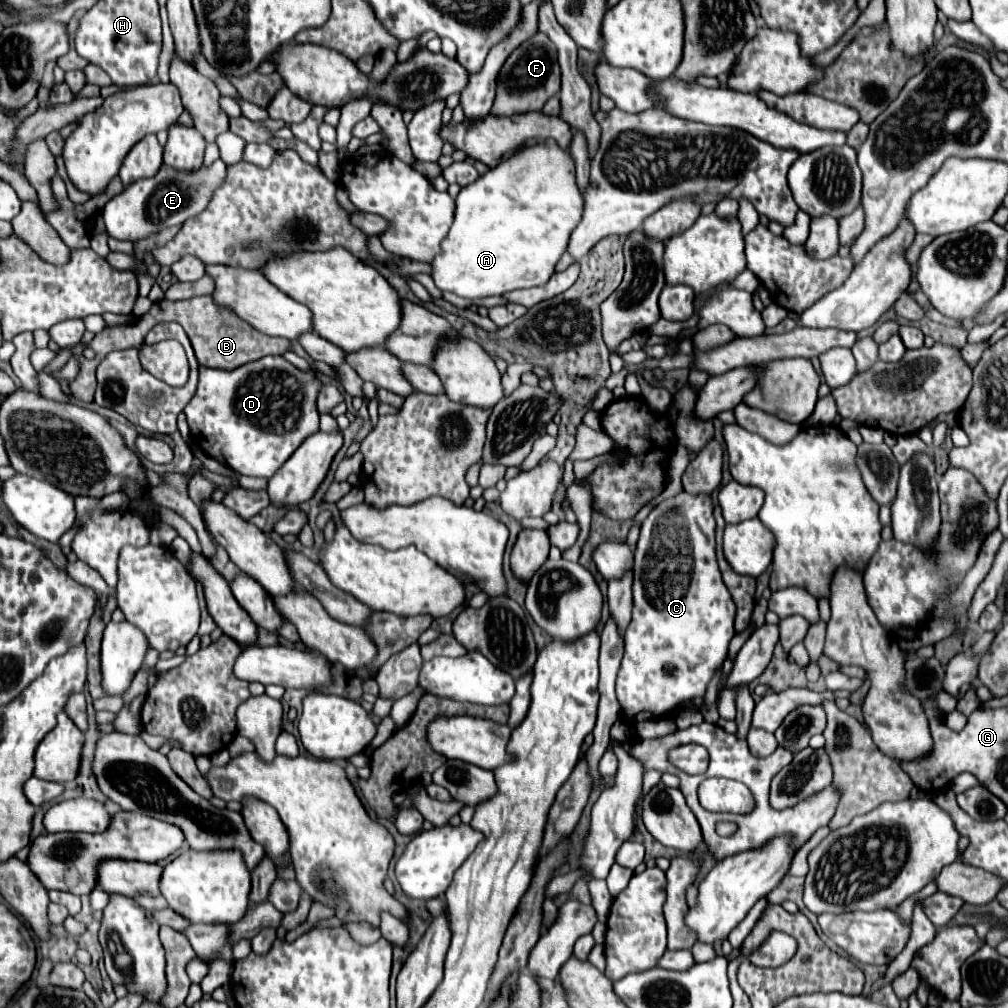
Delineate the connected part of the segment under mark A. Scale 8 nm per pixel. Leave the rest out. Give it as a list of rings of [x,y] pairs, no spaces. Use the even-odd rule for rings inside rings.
[[[553,141],[525,147],[459,191],[455,221],[447,239],[441,243],[441,255],[429,263],[431,277],[441,291],[471,301],[489,295],[503,295],[513,289],[543,285],[549,281],[555,263],[565,253],[569,235],[579,225],[581,215],[583,197],[575,183],[575,165],[571,155],[559,149]]]

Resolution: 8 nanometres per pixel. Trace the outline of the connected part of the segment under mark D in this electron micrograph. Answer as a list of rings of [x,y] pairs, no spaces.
[[[263,357],[253,363],[245,363],[233,371],[201,367],[199,369],[199,387],[191,403],[185,407],[187,423],[191,429],[191,441],[207,451],[217,461],[225,463],[233,471],[249,477],[265,477],[271,479],[281,465],[293,455],[293,451],[319,429],[319,413],[317,413],[317,393],[321,381],[313,371],[305,373],[293,367],[283,357]]]

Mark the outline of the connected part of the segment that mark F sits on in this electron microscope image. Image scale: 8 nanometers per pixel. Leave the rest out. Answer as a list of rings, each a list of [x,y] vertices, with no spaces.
[[[535,33],[531,39],[521,43],[511,53],[511,57],[503,63],[503,67],[497,75],[497,95],[495,95],[495,103],[491,107],[491,115],[513,117],[519,113],[541,111],[541,109],[545,115],[559,115],[561,103],[559,103],[559,97],[553,97],[559,93],[559,79],[561,79],[559,63],[557,63],[557,51],[555,51],[553,43],[547,39],[547,35]]]

